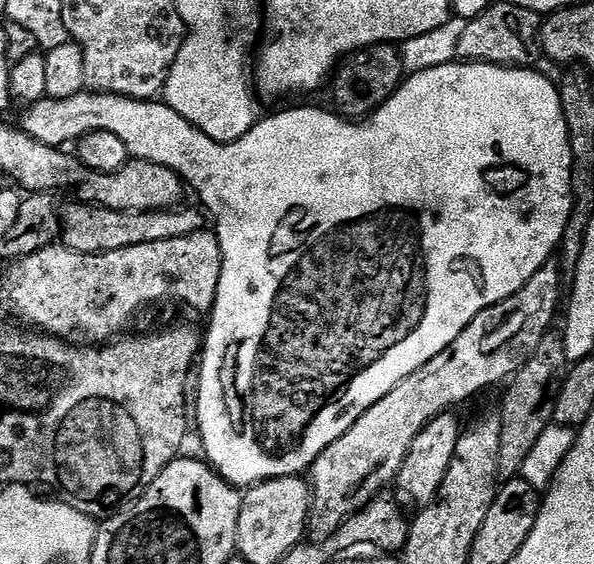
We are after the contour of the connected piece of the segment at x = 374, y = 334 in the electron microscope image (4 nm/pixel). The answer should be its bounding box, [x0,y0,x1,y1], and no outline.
[19,61,575,489]

